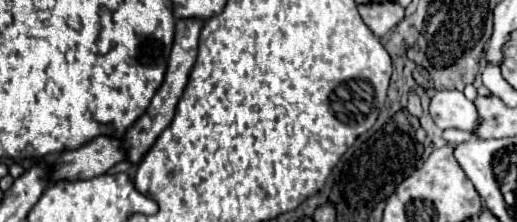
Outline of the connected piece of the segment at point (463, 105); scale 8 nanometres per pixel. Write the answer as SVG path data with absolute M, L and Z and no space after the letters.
M441 90L431 98L431 118L439 128L457 128L469 134L477 132L479 114L471 100L459 90Z

